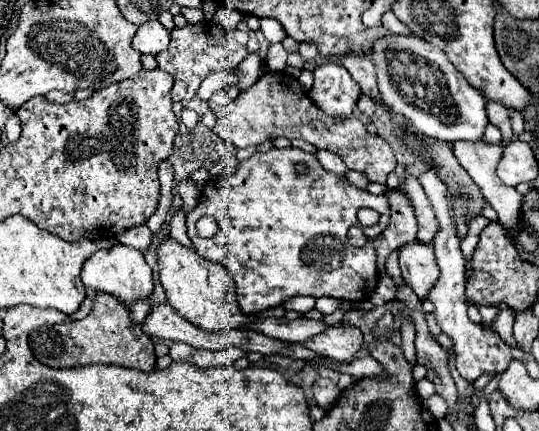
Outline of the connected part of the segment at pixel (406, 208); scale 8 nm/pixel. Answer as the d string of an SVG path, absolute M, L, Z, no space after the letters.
M386 191L386 197L390 201L392 217L390 217L390 225L386 227L386 231L380 233L374 241L374 247L378 253L378 275L384 275L386 271L384 263L394 249L416 239L416 217L414 217L412 203L404 197L402 191L392 193L392 195L390 191Z

